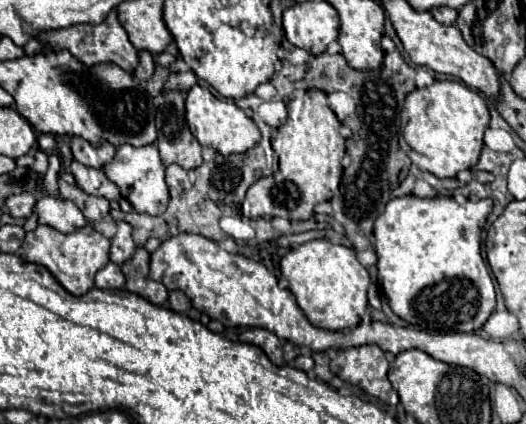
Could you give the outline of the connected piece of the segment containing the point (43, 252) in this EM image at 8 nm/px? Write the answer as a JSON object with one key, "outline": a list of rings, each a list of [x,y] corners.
{"outline":[[[40,224],[36,230],[26,234],[20,248],[20,256],[26,262],[42,264],[46,270],[54,274],[54,278],[62,284],[62,288],[66,288],[66,292],[74,296],[82,296],[94,286],[94,274],[110,262],[108,252],[110,252],[110,240],[100,232],[96,232],[94,226],[90,224],[76,230],[74,234],[60,234],[54,228]]]}

